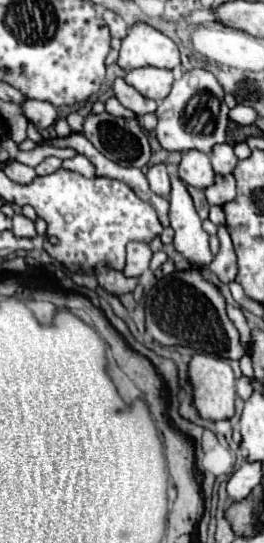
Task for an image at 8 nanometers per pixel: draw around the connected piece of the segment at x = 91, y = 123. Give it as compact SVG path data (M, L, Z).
M108 112L90 114L84 122L84 136L98 152L120 166L142 168L150 160L148 136L138 120L116 118Z

